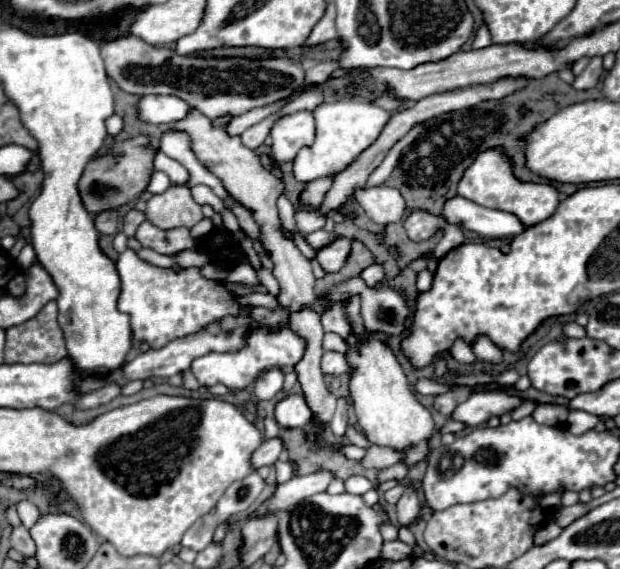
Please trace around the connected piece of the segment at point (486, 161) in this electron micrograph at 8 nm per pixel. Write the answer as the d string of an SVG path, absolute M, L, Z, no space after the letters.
M489 149L483 151L475 163L465 171L463 179L459 181L457 193L477 205L501 209L515 213L523 225L535 225L539 221L545 221L551 217L559 205L559 193L553 185L535 185L535 183L521 183L513 177L511 163L503 157L501 149Z

